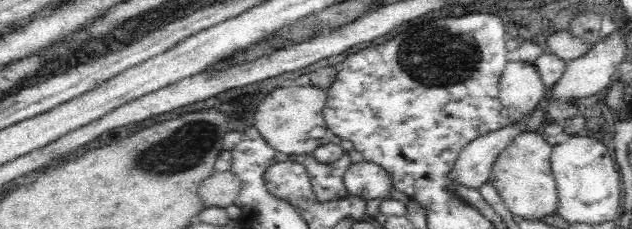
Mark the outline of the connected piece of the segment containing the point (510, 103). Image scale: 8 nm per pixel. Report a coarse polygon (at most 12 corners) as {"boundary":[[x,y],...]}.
{"boundary":[[508,61],[499,80],[512,121],[537,107],[544,83],[537,68]]}

